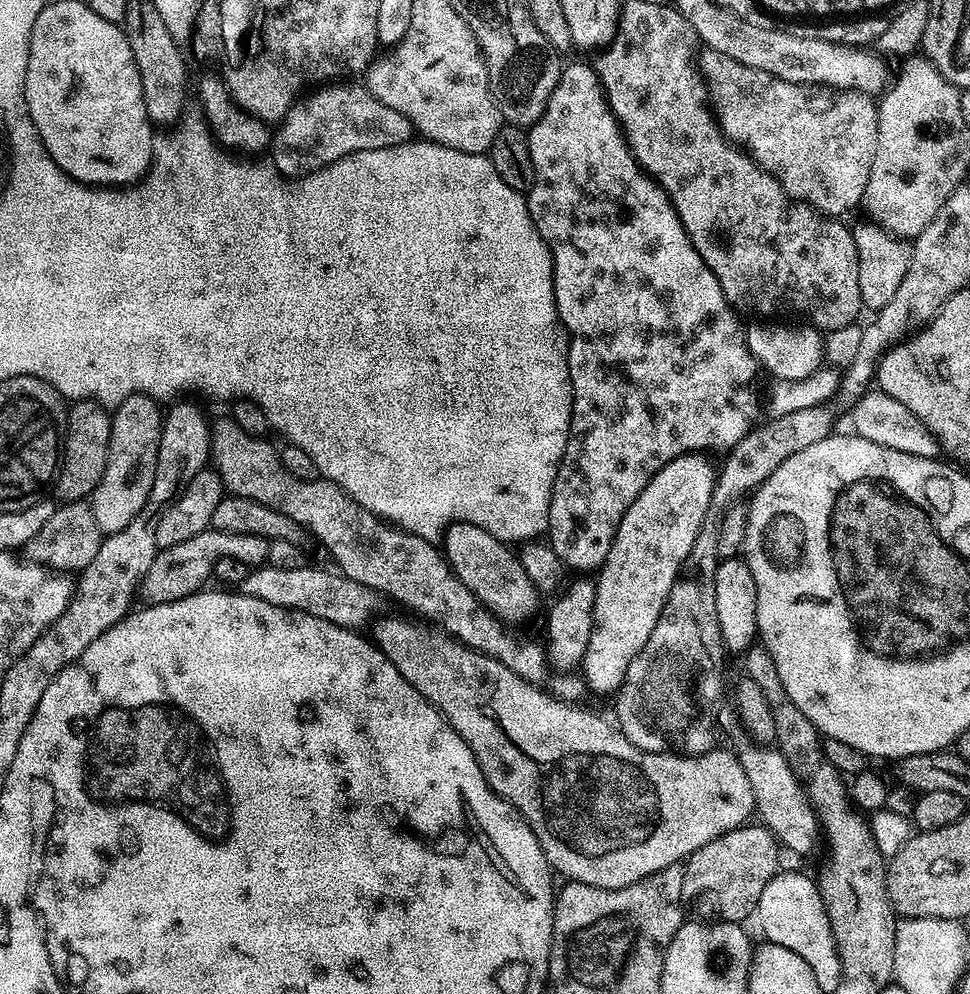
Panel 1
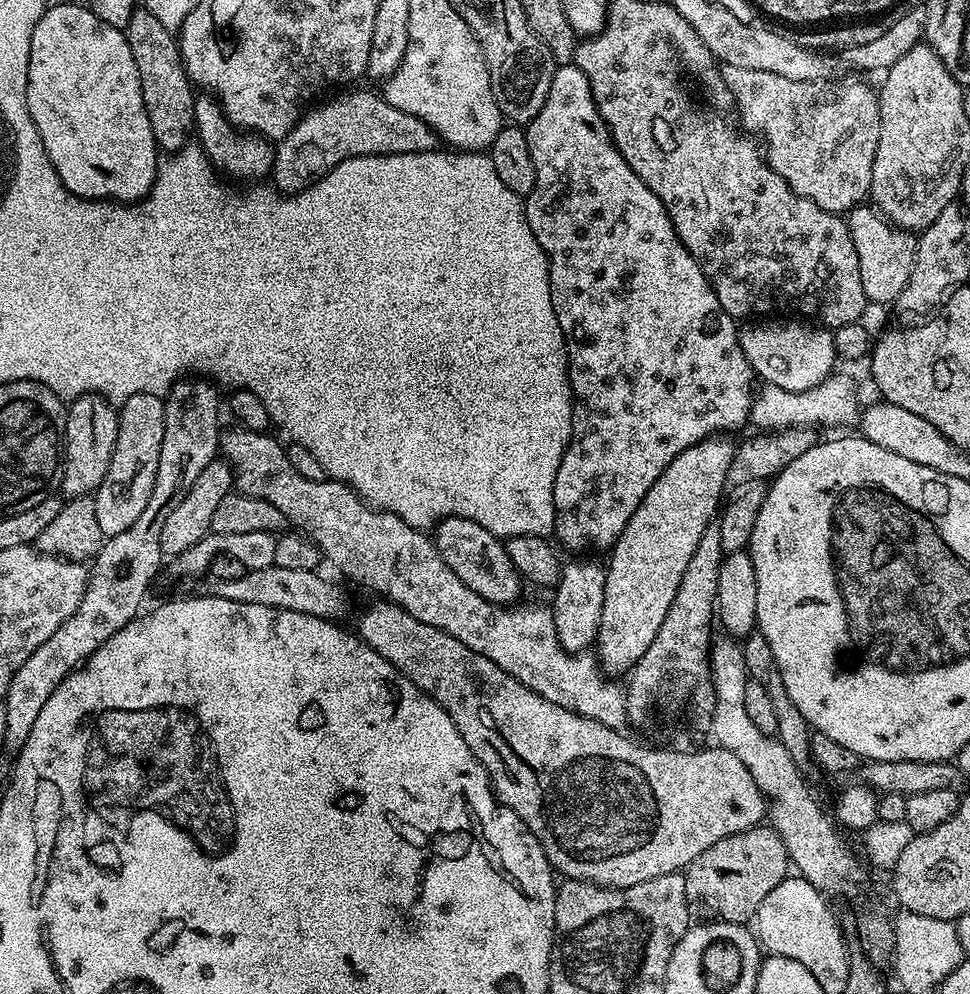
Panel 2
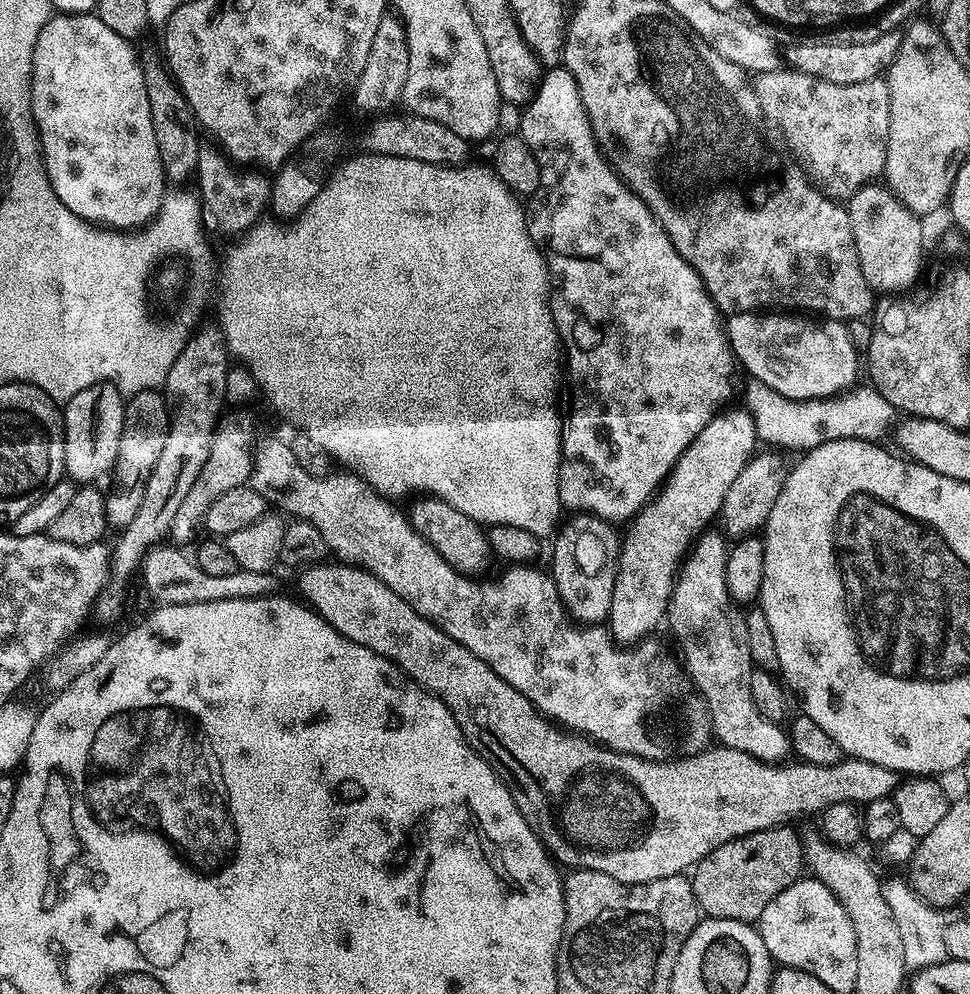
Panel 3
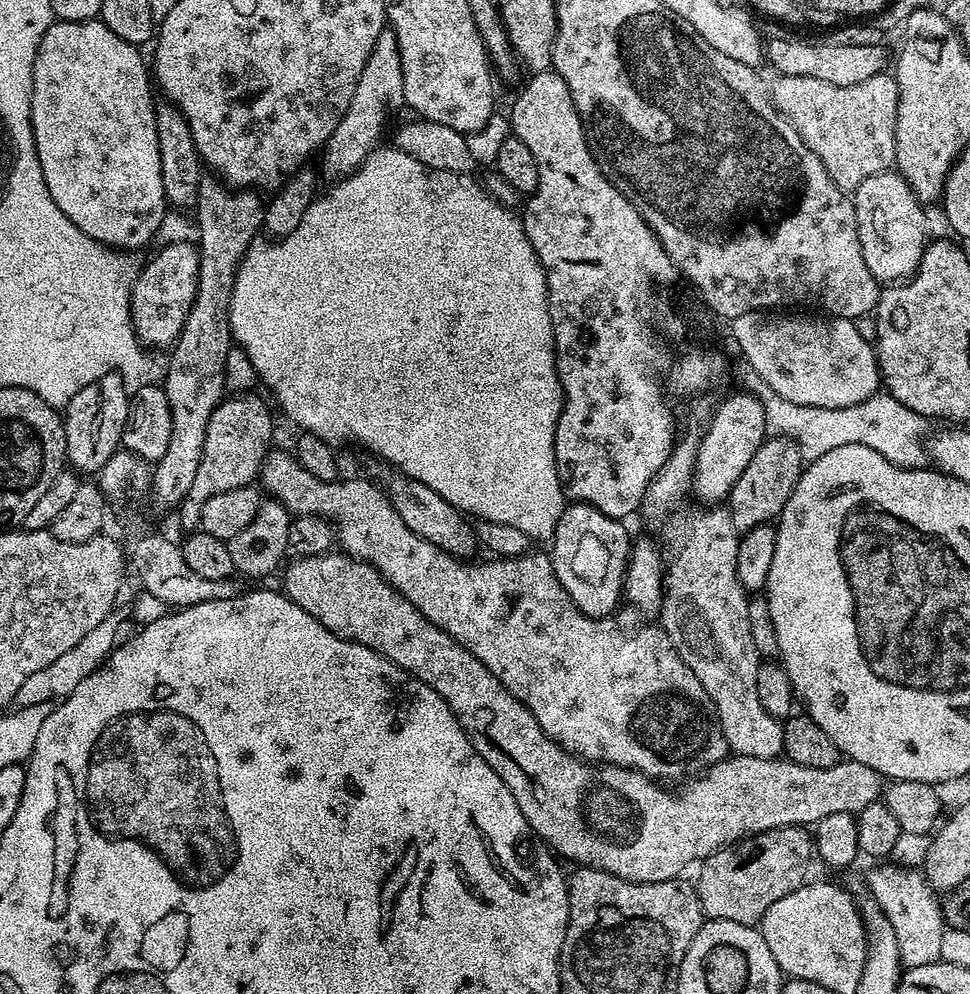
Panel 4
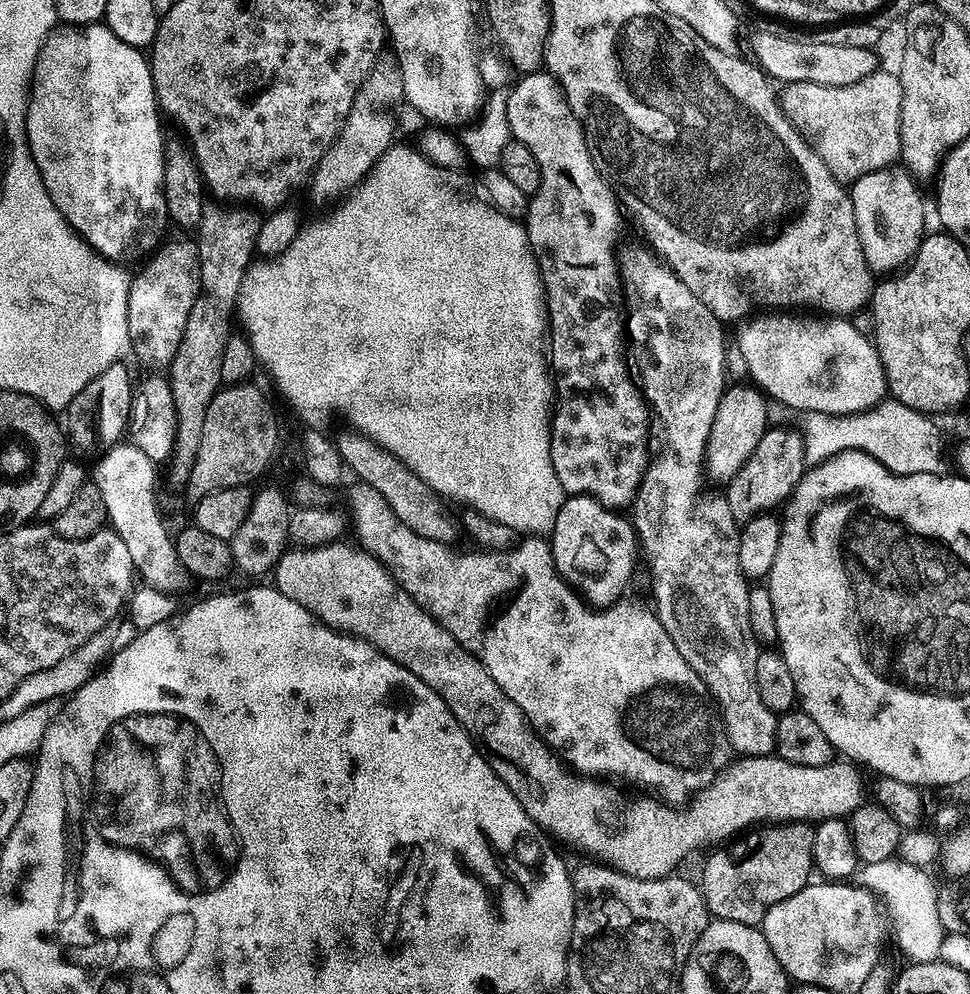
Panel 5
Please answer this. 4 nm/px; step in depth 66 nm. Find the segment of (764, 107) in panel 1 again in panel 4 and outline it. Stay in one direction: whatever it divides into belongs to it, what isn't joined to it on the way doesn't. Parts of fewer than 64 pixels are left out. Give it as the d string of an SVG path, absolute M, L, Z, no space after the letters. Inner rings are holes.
M881 74L874 78L866 78L866 82L858 82L858 86L830 86L830 82L818 82L818 78L794 78L793 76L777 75L775 79L776 81L770 84L772 105L792 125L792 129L796 131L797 136L802 138L805 146L822 162L828 177L843 192L846 194L855 193L856 188L862 186L862 182L866 182L866 178L893 167L896 159L896 107L898 106L898 86L895 75Z

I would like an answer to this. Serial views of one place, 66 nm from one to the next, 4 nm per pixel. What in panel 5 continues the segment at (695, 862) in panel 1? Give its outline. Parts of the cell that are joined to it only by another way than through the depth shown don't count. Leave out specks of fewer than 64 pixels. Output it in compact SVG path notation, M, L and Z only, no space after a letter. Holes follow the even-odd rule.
M780 822L751 831L746 852L728 848L732 846L717 847L698 879L709 913L718 920L763 925L770 906L798 894L813 879L815 833L815 827L808 822Z

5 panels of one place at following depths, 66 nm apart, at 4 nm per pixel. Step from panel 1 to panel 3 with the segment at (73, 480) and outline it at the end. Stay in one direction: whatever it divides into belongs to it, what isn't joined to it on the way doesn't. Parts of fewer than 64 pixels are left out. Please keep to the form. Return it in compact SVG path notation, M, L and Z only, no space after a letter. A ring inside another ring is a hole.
M110 383L86 386L86 390L78 390L74 398L70 398L63 405L64 418L64 471L73 481L96 482L99 476L107 477L116 467L118 458L118 442L122 438L124 425L125 397Z

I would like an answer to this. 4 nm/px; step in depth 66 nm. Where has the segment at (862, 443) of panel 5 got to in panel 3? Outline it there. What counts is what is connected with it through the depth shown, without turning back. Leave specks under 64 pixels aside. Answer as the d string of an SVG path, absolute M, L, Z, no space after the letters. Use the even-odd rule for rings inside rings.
M749 379L747 381L748 389L744 392L743 407L750 414L750 418L754 418L754 430L756 431L757 441L766 443L776 450L784 450L780 448L800 448L799 450L807 450L817 448L819 444L825 444L828 440L847 440L856 438L861 435L860 427L864 424L863 439L873 442L879 441L880 435L888 426L888 422L894 417L894 410L890 406L890 402L886 402L886 398L882 398L876 389L868 386L865 387L864 396L859 396L856 390L848 390L843 394L837 394L827 397L823 400L795 400L794 398L786 398L782 394L778 394L778 390L774 390L770 386L766 386L760 380Z

